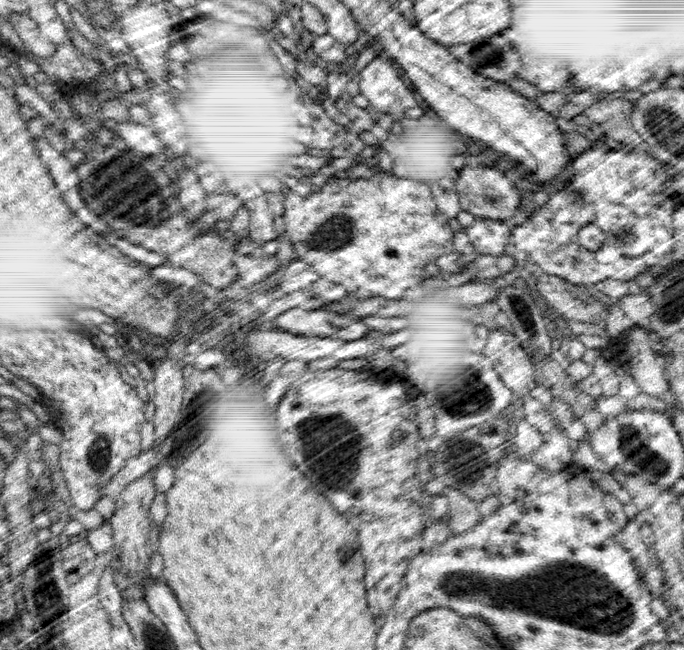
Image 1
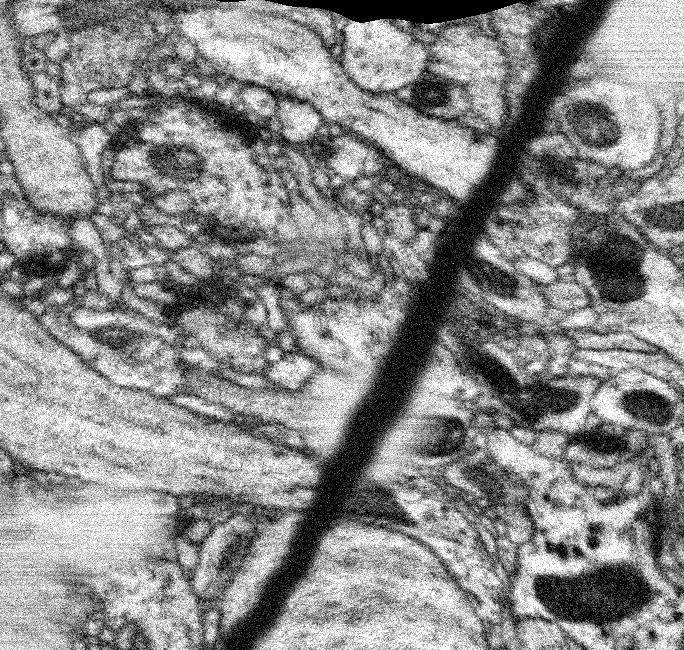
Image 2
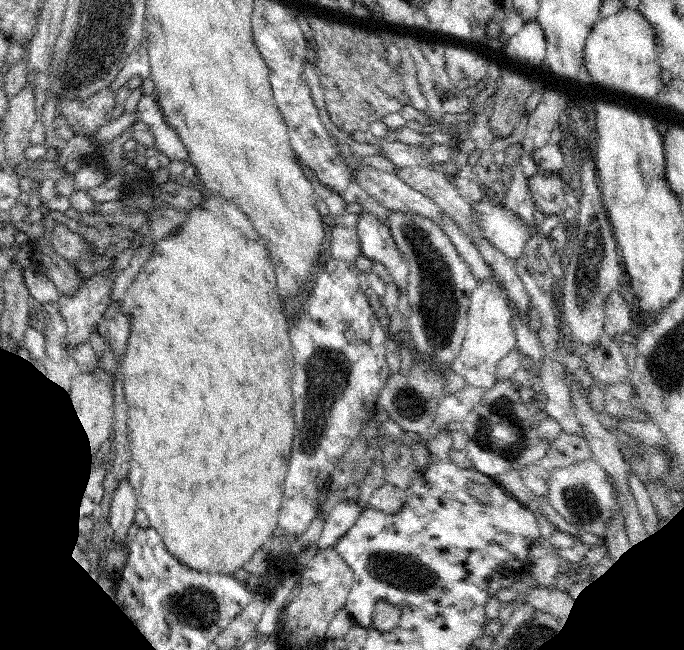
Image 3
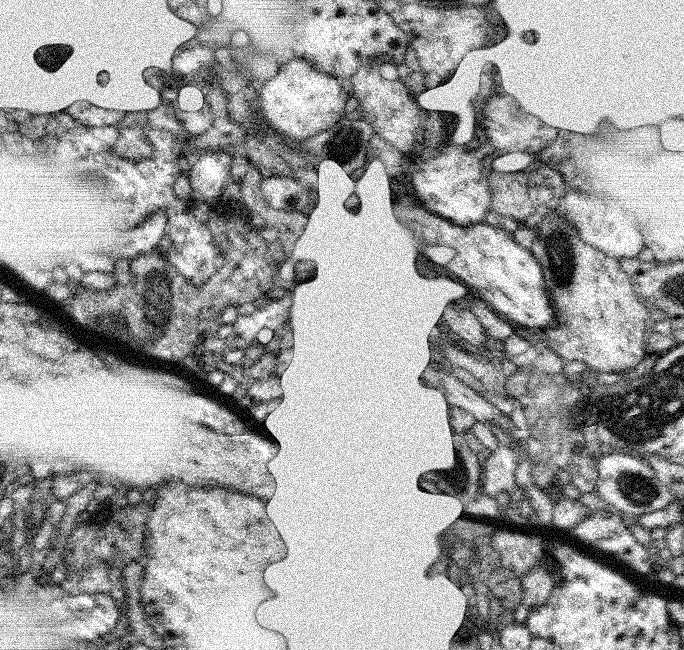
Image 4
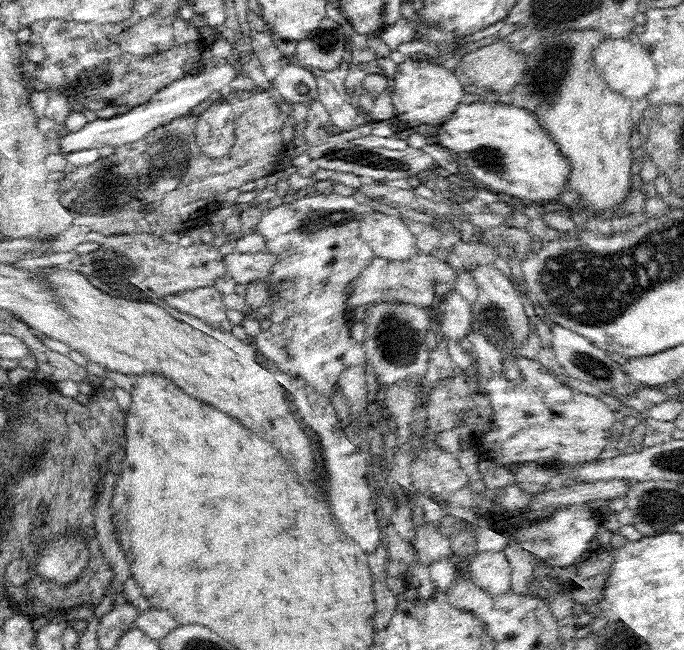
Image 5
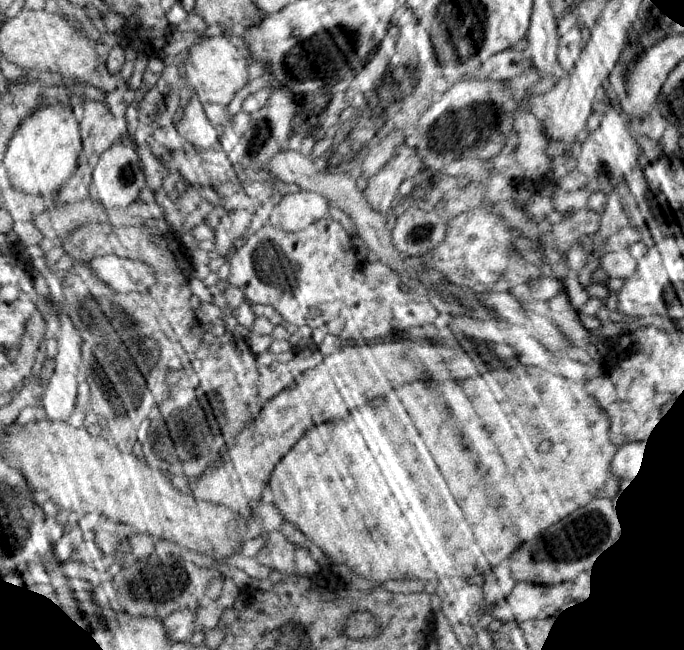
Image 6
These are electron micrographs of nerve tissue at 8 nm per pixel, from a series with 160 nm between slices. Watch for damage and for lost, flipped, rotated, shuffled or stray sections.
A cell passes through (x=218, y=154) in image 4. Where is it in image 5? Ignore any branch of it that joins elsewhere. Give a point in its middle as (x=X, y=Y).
(x=181, y=97)

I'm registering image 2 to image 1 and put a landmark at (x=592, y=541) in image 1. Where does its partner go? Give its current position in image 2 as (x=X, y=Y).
(x=617, y=512)

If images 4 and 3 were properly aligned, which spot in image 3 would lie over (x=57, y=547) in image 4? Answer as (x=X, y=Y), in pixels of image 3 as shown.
(x=94, y=179)

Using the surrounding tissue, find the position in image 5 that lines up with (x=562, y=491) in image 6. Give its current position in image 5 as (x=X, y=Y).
(x=272, y=641)

